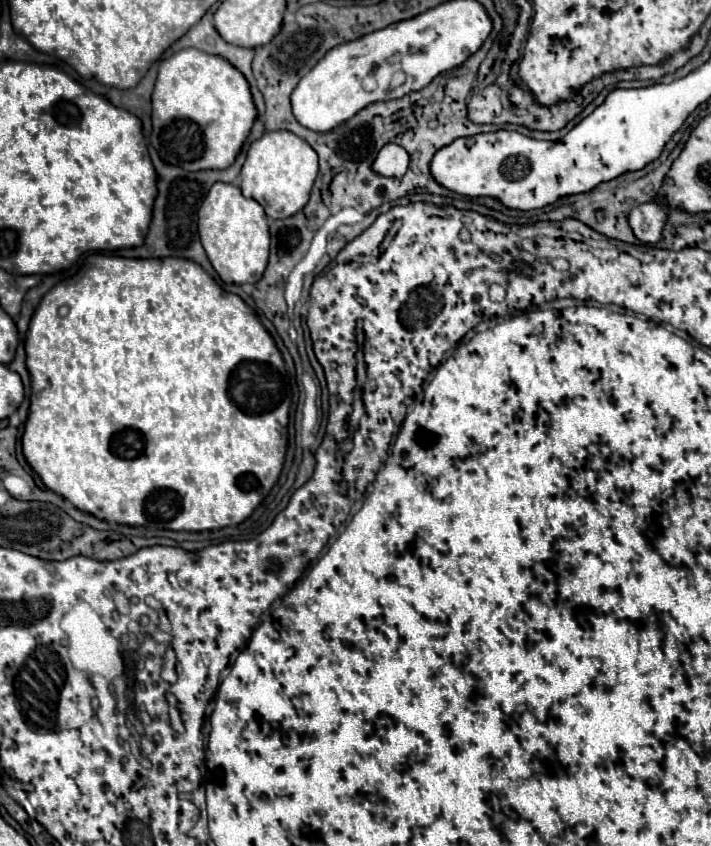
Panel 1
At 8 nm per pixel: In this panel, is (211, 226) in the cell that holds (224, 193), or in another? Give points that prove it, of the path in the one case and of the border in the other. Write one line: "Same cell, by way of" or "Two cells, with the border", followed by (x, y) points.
Same cell, by way of (220, 210)

